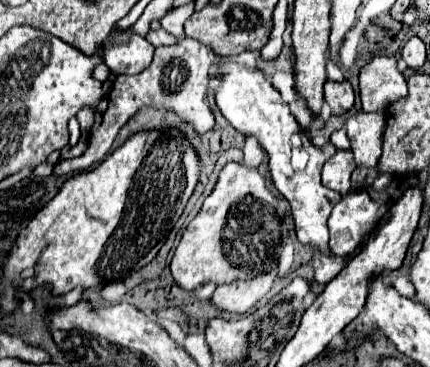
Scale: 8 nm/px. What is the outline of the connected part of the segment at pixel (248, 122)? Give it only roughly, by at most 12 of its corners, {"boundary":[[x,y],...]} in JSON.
{"boundary":[[227,68],[221,114],[269,154],[301,244],[329,254],[341,194],[319,148],[261,70]]}

